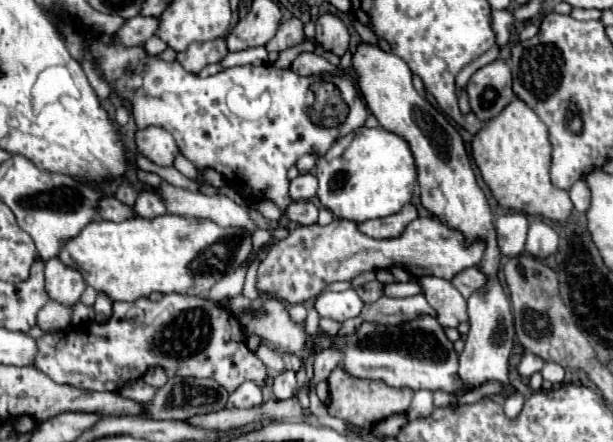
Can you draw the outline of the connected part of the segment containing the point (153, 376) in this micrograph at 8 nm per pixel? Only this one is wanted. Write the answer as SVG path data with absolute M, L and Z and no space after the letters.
M150 367L150 369L144 373L142 379L144 379L148 385L152 385L152 387L162 387L162 385L168 381L168 377L166 377L166 373L164 373L162 367Z

